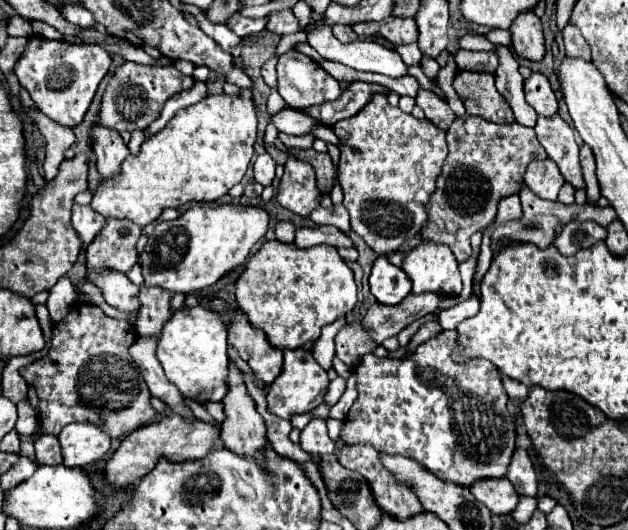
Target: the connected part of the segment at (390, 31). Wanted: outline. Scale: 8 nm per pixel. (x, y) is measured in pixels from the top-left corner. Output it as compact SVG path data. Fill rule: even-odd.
M389 16L381 22L361 22L361 24L351 26L351 28L361 36L363 34L367 34L367 36L381 34L383 38L387 38L395 46L413 44L413 42L417 42L417 36L419 36L415 18L393 18L393 16Z

